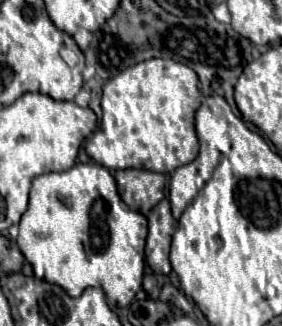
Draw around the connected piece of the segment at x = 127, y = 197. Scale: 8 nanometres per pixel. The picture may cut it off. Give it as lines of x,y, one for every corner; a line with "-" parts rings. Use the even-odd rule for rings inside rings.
117,170
115,172
119,196
123,202
141,214
149,210
163,198
165,176
151,170

